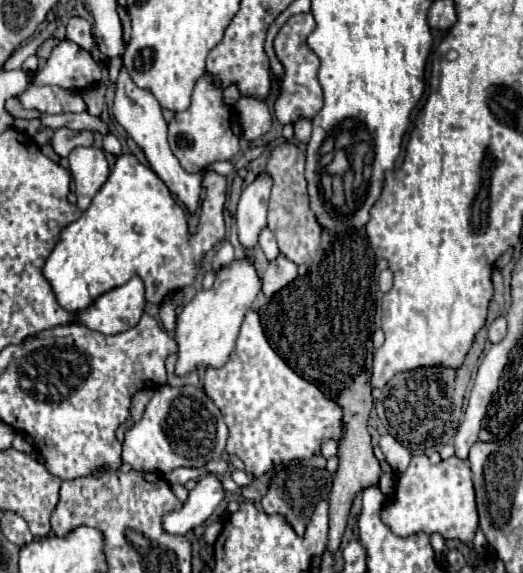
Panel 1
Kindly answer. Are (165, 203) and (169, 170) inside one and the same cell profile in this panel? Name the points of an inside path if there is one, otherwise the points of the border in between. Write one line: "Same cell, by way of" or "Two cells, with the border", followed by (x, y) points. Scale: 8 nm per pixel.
Two cells, with the border (150, 167), (164, 181), (170, 193), (191, 214)

